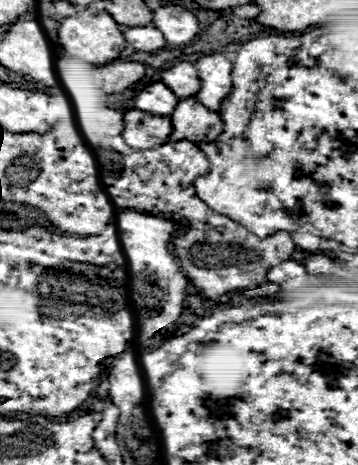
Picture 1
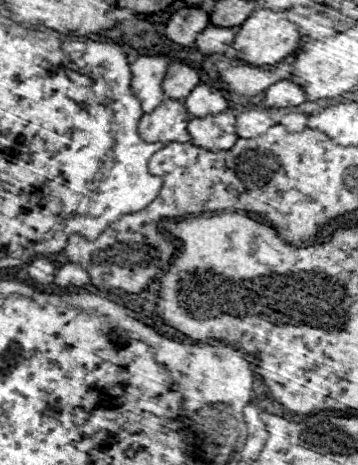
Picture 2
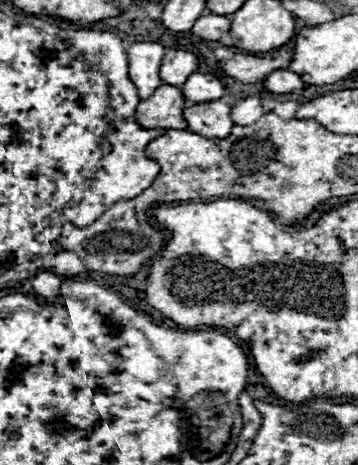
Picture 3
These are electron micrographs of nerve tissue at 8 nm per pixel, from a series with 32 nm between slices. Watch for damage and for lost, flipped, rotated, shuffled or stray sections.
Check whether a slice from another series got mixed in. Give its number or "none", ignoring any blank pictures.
none

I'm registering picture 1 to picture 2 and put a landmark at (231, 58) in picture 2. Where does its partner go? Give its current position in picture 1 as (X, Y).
(126, 56)

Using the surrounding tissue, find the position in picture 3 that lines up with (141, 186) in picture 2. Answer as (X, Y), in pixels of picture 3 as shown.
(136, 173)

